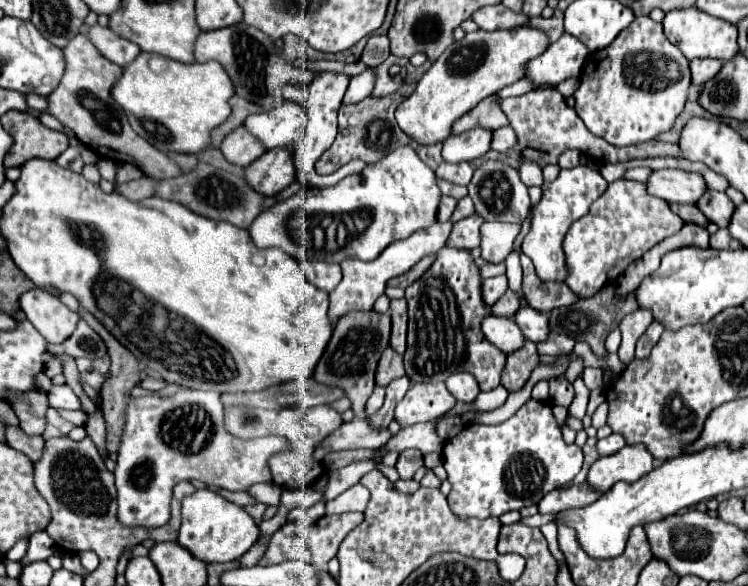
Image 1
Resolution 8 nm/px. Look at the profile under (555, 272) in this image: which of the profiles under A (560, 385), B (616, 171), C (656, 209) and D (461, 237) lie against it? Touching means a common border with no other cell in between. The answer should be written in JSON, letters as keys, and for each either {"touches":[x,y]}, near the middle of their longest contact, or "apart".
{"A":"apart","B":{"touches":[603,176]},"C":{"touches":[569,228]},"D":"apart"}

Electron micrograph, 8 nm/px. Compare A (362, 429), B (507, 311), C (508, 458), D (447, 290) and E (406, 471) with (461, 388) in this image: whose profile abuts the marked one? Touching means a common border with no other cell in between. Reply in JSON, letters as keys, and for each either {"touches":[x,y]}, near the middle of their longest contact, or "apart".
{"A":"apart","B":"apart","C":"apart","D":{"touches":[467,373]},"E":"apart"}

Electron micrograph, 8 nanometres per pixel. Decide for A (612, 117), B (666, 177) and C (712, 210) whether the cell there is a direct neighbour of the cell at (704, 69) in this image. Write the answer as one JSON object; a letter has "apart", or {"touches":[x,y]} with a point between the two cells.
{"A":{"touches":[690,71]},"B":"apart","C":"apart"}

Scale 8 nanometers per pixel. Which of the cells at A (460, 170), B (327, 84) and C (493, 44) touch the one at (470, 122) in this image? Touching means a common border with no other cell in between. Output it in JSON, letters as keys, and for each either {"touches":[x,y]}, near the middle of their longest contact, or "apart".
{"A":"apart","B":"apart","C":{"touches":[469,111]}}

